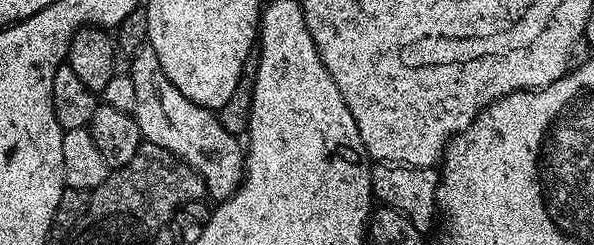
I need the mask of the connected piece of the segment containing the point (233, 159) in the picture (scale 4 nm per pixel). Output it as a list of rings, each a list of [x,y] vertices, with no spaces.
[[[149,45],[142,46],[129,56],[128,63],[132,89],[136,89],[136,105],[132,114],[142,131],[143,140],[170,152],[175,160],[198,172],[206,185],[206,195],[211,200],[233,197],[244,174],[244,147],[238,144],[239,136],[226,131],[211,108],[188,101],[188,97],[184,97],[184,93],[168,81],[164,65],[160,65],[160,57],[156,57],[156,49]]]

